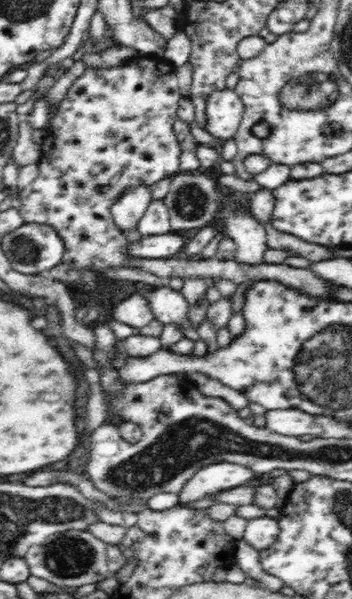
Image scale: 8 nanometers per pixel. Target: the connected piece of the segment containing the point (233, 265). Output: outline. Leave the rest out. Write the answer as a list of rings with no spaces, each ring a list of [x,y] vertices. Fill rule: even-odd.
[[[154,58],[147,60],[134,60],[126,62],[118,67],[87,67],[83,74],[76,78],[69,87],[65,98],[60,102],[60,107],[50,120],[45,140],[40,144],[42,157],[38,162],[39,174],[26,187],[20,190],[18,198],[21,206],[19,214],[27,223],[46,224],[59,233],[63,239],[64,254],[62,262],[69,268],[85,270],[92,266],[97,275],[101,275],[107,268],[142,268],[147,272],[168,281],[170,278],[203,278],[211,283],[213,280],[231,280],[236,285],[243,284],[247,280],[278,280],[281,284],[302,292],[307,296],[319,297],[319,299],[333,299],[331,288],[334,284],[317,278],[311,270],[295,268],[281,264],[258,265],[237,263],[235,260],[211,259],[193,260],[177,259],[174,257],[165,259],[139,259],[128,258],[124,254],[124,248],[129,240],[121,232],[118,226],[110,221],[109,208],[116,198],[128,188],[129,185],[152,185],[161,178],[170,178],[179,171],[179,156],[181,148],[179,140],[173,131],[175,120],[177,120],[177,102],[181,100],[178,78],[173,72],[173,65],[167,66],[163,62],[155,62]]]

